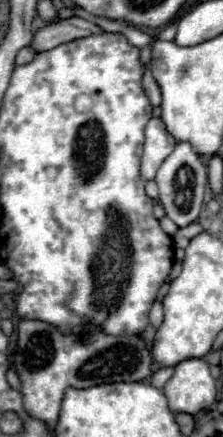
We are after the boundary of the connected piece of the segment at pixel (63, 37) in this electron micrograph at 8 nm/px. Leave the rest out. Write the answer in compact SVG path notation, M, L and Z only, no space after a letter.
M82 17L60 19L60 21L48 23L44 29L40 29L34 35L32 47L36 51L48 51L48 49L54 49L62 43L82 39L82 37L90 37L90 35L96 35L96 33L102 33L102 27L92 23L92 21L86 21Z

